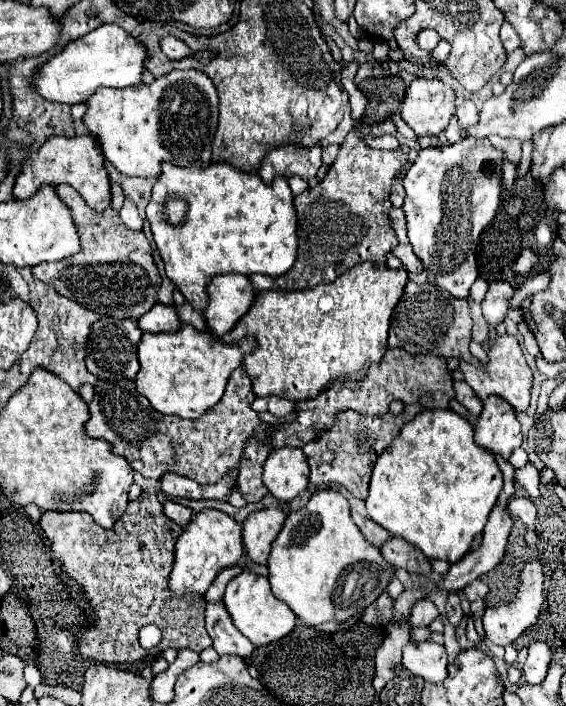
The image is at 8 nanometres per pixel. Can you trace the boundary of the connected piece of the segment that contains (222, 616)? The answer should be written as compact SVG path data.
M222 601L206 605L206 631L212 637L218 655L240 655L246 659L254 651L254 645L234 627Z

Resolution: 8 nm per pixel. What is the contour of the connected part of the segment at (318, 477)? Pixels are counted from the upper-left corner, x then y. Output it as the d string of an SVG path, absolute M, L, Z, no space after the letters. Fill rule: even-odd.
M346 411L340 413L334 429L320 433L320 437L304 447L304 453L308 457L310 465L310 481L316 487L326 487L326 485L342 485L346 487L354 497L366 499L368 497L368 485L370 485L370 475L372 467L378 459L378 455L392 443L394 437L398 437L402 425L406 423L406 411L398 417L392 413L386 413L384 417L362 417L360 413Z

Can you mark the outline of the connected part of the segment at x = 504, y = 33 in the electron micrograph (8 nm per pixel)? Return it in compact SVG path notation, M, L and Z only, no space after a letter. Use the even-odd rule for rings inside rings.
M504 21L504 23L502 23L502 29L500 29L500 39L502 39L504 49L506 49L508 53L520 47L520 39L518 39L516 31L512 29L512 25L510 25L508 21Z

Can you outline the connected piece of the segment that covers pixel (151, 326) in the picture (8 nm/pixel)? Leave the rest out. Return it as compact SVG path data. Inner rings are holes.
M156 303L154 309L150 309L150 313L142 315L138 319L138 325L144 331L178 331L182 327L182 321L178 321L178 315L174 313L174 305L162 305Z

